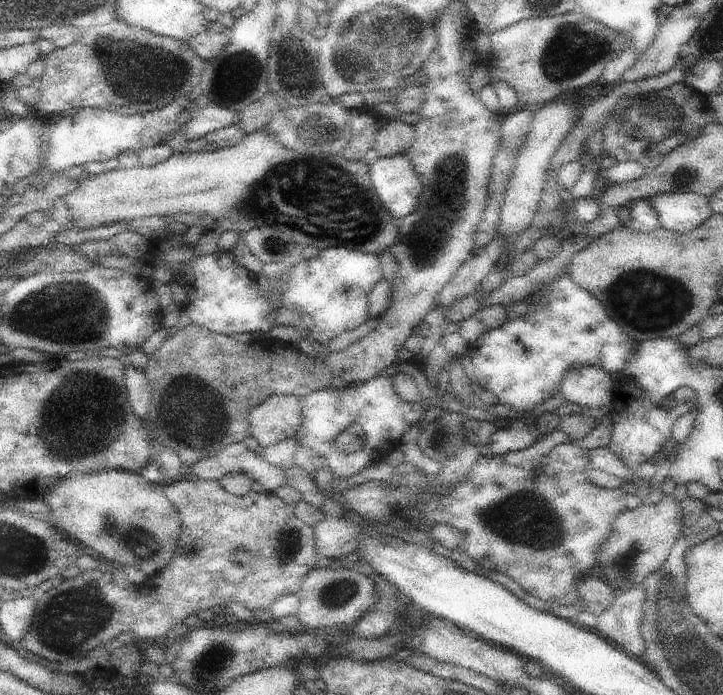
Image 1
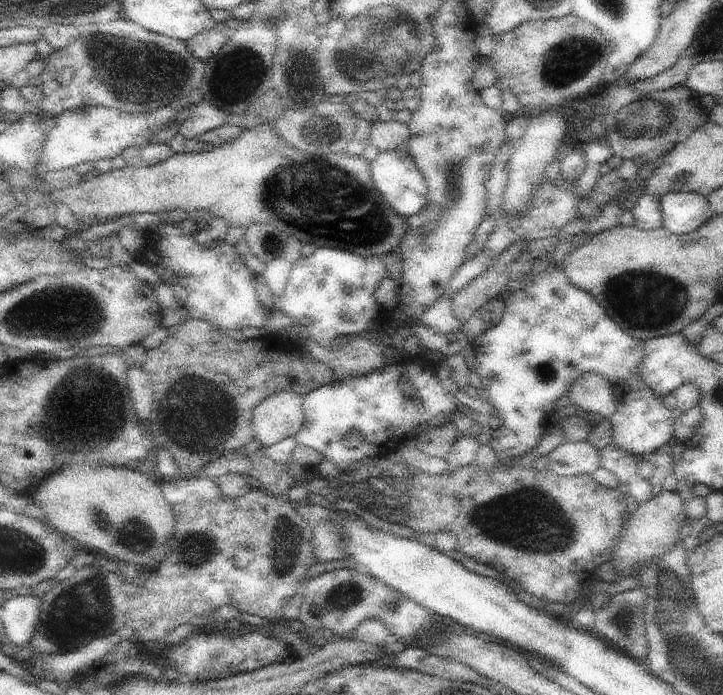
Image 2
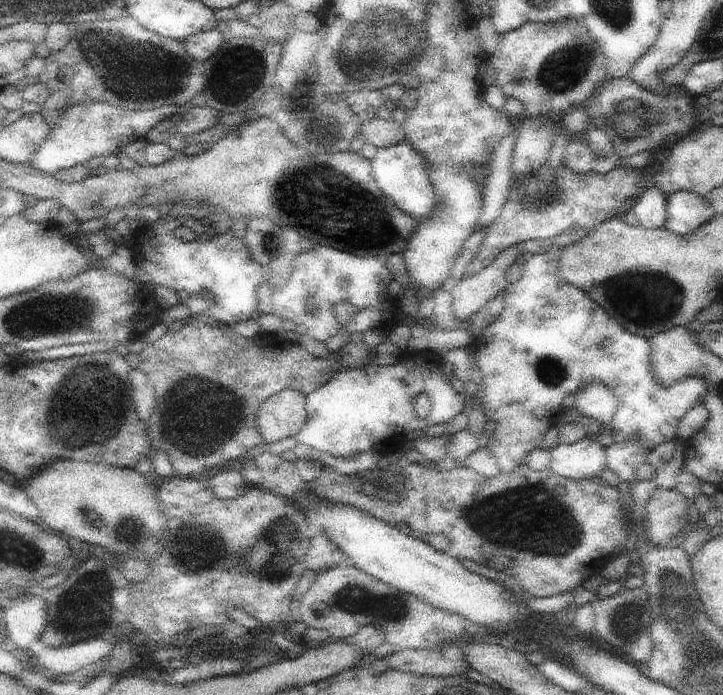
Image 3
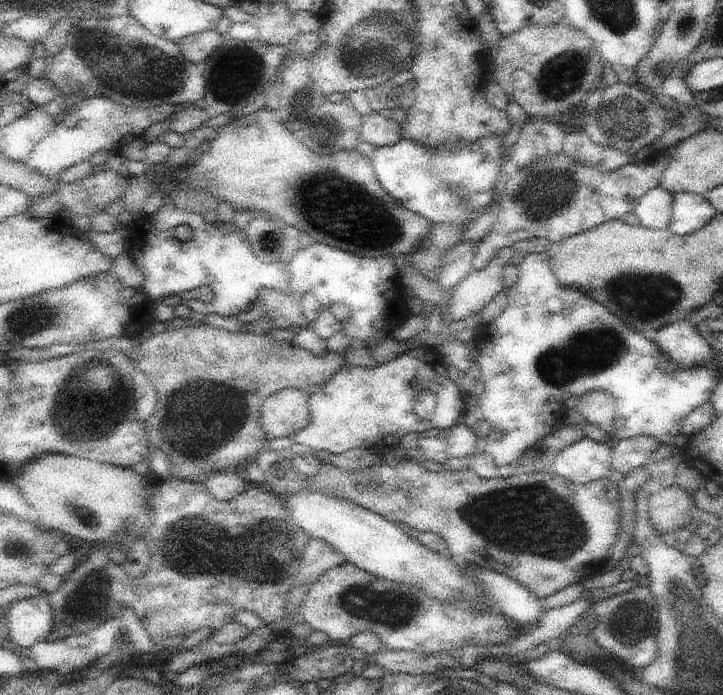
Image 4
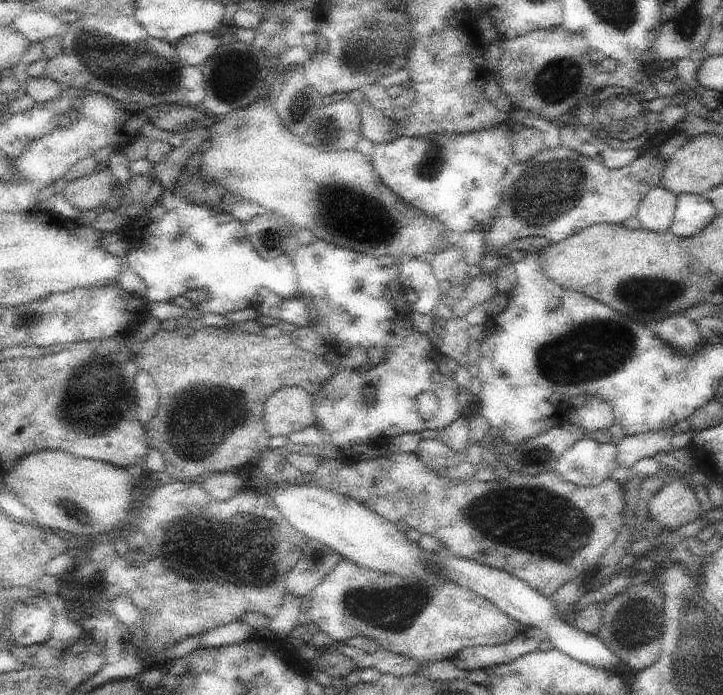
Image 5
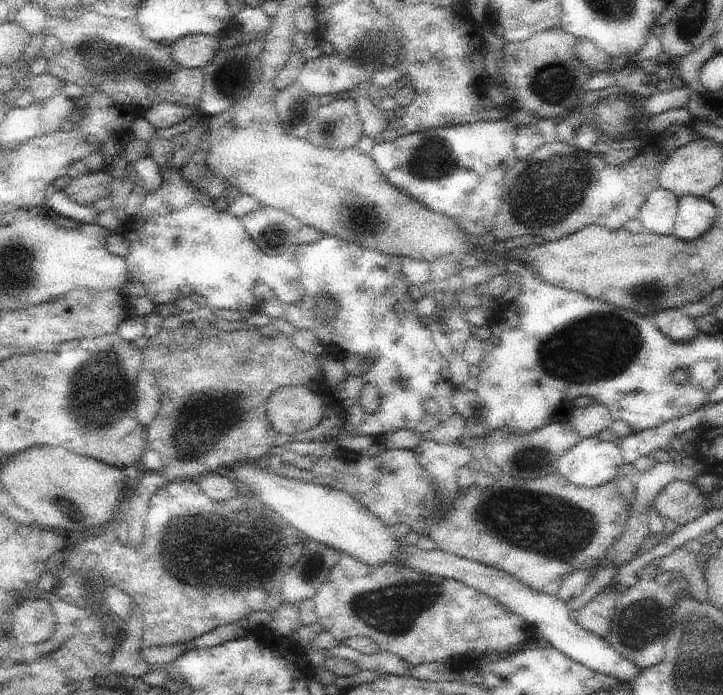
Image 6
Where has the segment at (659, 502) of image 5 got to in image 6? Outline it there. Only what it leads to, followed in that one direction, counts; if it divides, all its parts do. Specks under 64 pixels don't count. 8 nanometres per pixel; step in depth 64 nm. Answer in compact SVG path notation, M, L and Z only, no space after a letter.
M674 479L655 498L654 513L665 521L670 518L678 527L700 518L706 512L706 497L696 482Z

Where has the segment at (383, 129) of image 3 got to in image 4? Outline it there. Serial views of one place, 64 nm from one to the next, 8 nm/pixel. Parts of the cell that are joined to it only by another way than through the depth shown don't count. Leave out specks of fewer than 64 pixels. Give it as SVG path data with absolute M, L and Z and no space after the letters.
M372 111L370 115L363 117L361 138L377 148L395 145L402 137L400 124L387 119L378 111Z

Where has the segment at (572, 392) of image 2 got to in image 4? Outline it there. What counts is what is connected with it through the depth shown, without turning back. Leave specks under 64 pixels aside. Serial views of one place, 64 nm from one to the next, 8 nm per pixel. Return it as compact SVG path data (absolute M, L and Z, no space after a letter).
M605 390L586 391L580 397L578 410L590 424L600 425L608 434L613 432L617 400Z

